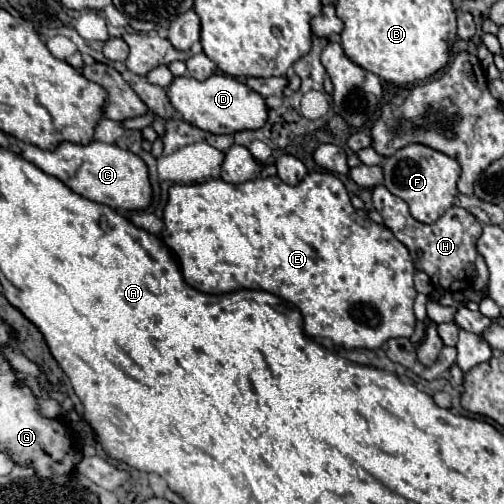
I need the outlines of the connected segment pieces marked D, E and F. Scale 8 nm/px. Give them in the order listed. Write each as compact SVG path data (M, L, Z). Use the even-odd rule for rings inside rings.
M215 73L213 77L207 77L205 81L197 81L193 77L173 77L171 85L167 87L167 97L177 109L185 121L191 125L215 133L215 135L229 135L235 131L245 131L245 129L259 129L267 121L267 105L265 99L251 91L243 81Z
M311 173L295 187L285 185L279 177L265 177L265 179L259 177L259 179L241 183L241 185L233 185L223 179L211 179L205 183L191 183L191 185L177 183L169 187L169 199L163 209L163 223L165 223L165 229L161 233L161 239L177 257L185 283L197 291L203 291L203 293L231 293L237 289L269 291L285 299L287 303L299 307L303 315L303 331L307 337L327 337L335 345L345 347L345 349L379 349L391 337L411 337L413 335L413 327L415 327L413 299L417 291L413 289L415 267L409 257L409 251L393 237L393 233L387 227L371 221L367 211L359 211L353 207L345 191L345 185L331 173Z
M407 145L399 149L395 155L385 159L383 173L385 173L383 185L393 195L401 197L409 205L411 215L421 223L437 221L453 205L453 199L459 193L457 191L457 181L461 175L459 163L453 157L425 145Z

